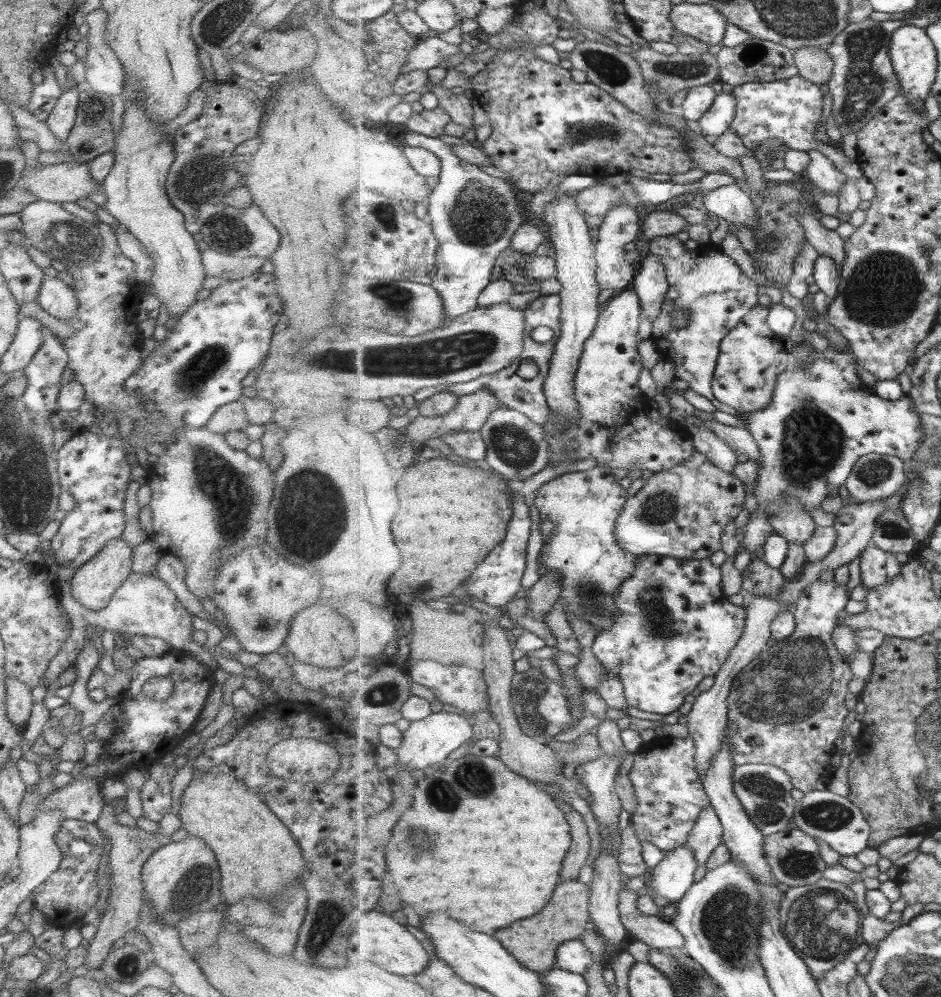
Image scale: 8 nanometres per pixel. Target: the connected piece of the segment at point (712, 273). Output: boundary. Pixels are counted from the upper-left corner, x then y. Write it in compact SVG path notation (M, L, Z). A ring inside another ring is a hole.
M675 235L659 237L652 240L649 253L660 256L663 265L665 265L667 279L669 279L670 283L670 289L667 293L667 300L663 305L662 313L653 323L651 339L657 344L660 355L665 360L675 364L676 378L687 381L690 385L689 388L695 390L701 396L707 397L717 409L737 415L739 412L736 408L721 402L714 395L712 382L714 381L714 372L718 365L718 358L721 355L723 340L734 328L737 328L743 317L759 304L759 286L741 272L741 268L735 264L733 258L726 256L718 247L711 243L700 245L694 250L687 250L685 244L681 240L677 240ZM676 308L688 312L687 324L684 324L682 327L673 324L674 316L672 314L674 314Z

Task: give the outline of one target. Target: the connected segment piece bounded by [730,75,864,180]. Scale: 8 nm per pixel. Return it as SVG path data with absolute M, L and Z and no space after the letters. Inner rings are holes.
M797 75L775 82L749 81L733 88L738 98L737 114L730 126L744 142L744 146L754 150L764 140L775 137L785 141L793 150L809 152L819 150L846 174L849 180L861 178L863 169L858 161L851 162L844 149L815 139L815 126L823 114L823 90L818 84Z

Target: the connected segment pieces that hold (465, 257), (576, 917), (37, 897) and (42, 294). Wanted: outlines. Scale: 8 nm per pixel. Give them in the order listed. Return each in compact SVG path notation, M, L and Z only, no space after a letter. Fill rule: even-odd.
M415 131L404 135L404 145L425 148L436 154L442 160L442 171L438 183L431 190L427 219L432 225L435 237L440 243L436 256L437 269L433 276L432 285L439 291L446 306L446 321L448 325L454 318L463 316L477 308L477 298L481 292L491 284L490 279L494 274L494 267L498 256L511 247L515 234L525 224L520 198L517 197L515 186L507 184L503 178L493 177L488 170L462 159L454 148L431 135L417 134Z
M569 880L559 884L551 906L541 912L543 916L535 914L533 918L519 920L513 926L499 930L495 936L503 942L512 955L529 970L546 974L557 967L558 948L567 941L579 940L591 927L590 913L590 884Z
M64 819L55 833L55 842L61 853L60 865L32 890L30 900L52 925L71 926L79 922L97 902L96 870L103 854L103 837L91 822Z
M56 277L44 278L35 302L41 310L60 321L72 318L77 312L78 304L73 288Z

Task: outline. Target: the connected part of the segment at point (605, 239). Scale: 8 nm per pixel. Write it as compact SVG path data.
M617 206L611 210L603 226L599 229L600 234L598 238L597 246L597 266L598 266L598 282L600 288L603 290L614 290L615 296L624 290L625 288L630 288L639 272L638 266L636 264L629 264L625 260L625 244L629 242L636 243L638 237L642 232L642 220L637 216L636 208L631 208L631 206Z

